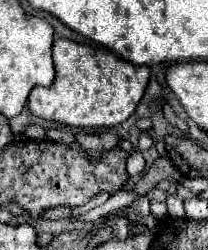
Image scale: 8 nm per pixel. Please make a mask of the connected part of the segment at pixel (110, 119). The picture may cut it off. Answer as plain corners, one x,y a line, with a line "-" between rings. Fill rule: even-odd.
59,38
53,44
53,62
55,62
55,82
51,86
35,86
29,94
29,108
35,116
57,120
69,126
81,126
81,128
97,128
97,126
115,126
125,122
137,108
139,100
143,98
143,92
149,82
149,66
131,66
123,58
115,56
113,52
105,48
95,48
89,44
79,44
67,38

